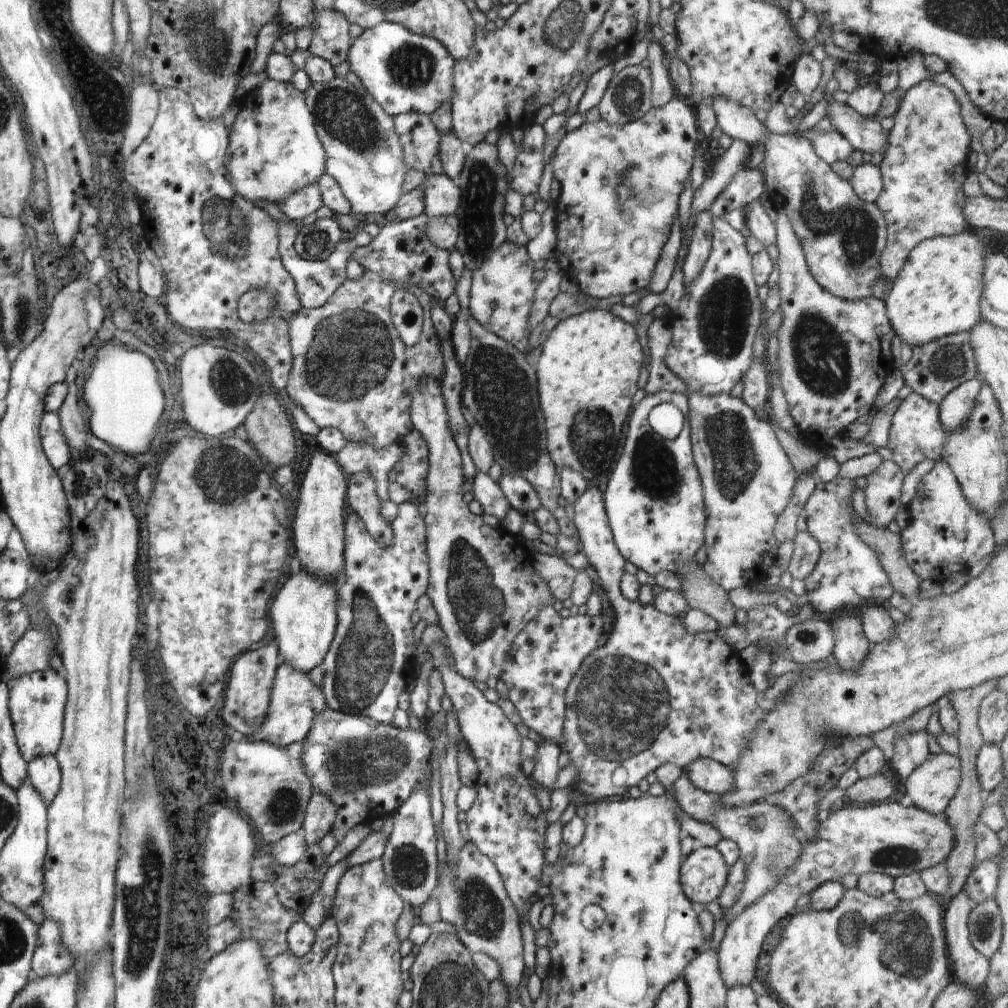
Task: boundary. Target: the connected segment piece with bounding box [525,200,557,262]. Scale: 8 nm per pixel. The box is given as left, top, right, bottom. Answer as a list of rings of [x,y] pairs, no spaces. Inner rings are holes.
[[[552,200],[548,203],[548,208],[546,208],[545,212],[541,215],[543,224],[542,230],[536,238],[529,240],[525,244],[528,256],[534,262],[537,260],[548,260],[554,256],[554,251],[557,246],[555,204],[556,202]]]

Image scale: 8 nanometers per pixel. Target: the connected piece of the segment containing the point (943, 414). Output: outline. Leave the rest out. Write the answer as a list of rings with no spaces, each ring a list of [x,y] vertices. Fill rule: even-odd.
[[[974,377],[959,384],[944,397],[939,404],[939,419],[947,433],[959,429],[966,422],[982,385]]]

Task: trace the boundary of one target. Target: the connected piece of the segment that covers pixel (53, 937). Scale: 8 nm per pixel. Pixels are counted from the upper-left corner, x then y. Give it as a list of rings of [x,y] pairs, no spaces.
[[[52,919],[39,924],[38,945],[31,958],[32,977],[59,975],[75,966],[73,954],[64,946],[61,928]]]

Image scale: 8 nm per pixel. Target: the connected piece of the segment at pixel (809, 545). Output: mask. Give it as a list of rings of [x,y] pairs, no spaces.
[[[798,531],[793,543],[794,550],[787,571],[793,579],[804,580],[815,569],[821,548],[808,531]]]

